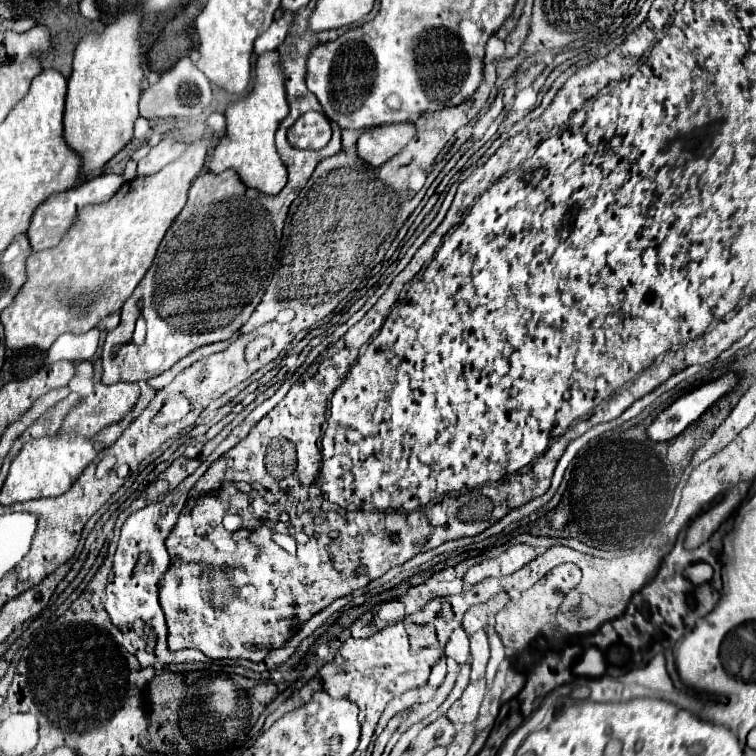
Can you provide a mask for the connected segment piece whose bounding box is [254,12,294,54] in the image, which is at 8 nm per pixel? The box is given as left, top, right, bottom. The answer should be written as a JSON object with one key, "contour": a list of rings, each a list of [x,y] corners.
{"contour":[[[286,12],[262,36],[258,36],[256,38],[256,44],[254,44],[254,52],[256,54],[262,54],[262,52],[268,52],[268,50],[276,50],[284,42],[284,38],[286,38],[286,32],[290,28],[292,18],[294,18],[294,12]]]}

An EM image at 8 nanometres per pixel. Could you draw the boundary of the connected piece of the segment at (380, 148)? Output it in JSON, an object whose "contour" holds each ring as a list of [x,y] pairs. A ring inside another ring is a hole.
{"contour":[[[386,124],[364,130],[358,138],[358,156],[370,166],[382,166],[394,158],[416,134],[414,124]]]}

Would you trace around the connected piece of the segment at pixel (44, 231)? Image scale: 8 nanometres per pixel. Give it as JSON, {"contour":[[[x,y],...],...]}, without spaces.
{"contour":[[[100,174],[96,178],[90,178],[86,180],[84,184],[78,184],[62,194],[56,194],[52,198],[48,198],[42,206],[38,206],[38,210],[34,212],[32,216],[32,222],[30,222],[30,230],[28,230],[28,238],[30,238],[30,246],[32,250],[48,250],[52,246],[58,246],[58,242],[66,236],[66,232],[72,228],[72,224],[76,222],[76,216],[80,214],[82,208],[90,206],[90,204],[102,204],[102,202],[108,202],[114,192],[120,190],[120,186],[124,184],[126,180],[118,174]]]}

